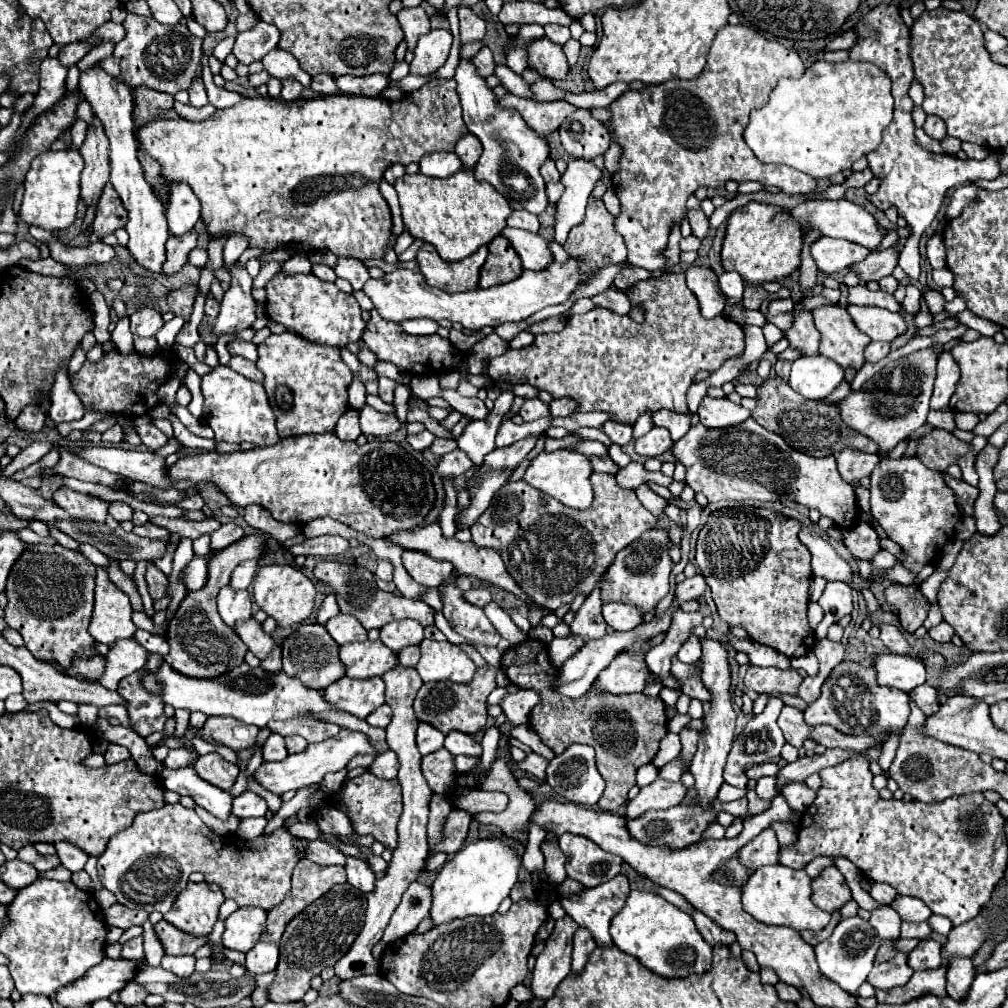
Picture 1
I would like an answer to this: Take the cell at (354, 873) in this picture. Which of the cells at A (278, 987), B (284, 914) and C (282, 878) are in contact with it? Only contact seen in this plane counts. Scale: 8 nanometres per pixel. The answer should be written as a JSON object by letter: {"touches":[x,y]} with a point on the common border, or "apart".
{"A":{"touches":[356,887]},"B":{"touches":[345,873]},"C":"apart"}

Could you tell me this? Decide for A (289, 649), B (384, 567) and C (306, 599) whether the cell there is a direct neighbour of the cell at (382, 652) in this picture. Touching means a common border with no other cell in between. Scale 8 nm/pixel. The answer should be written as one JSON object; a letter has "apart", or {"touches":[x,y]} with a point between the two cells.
{"A":{"touches":[340,661]},"B":"apart","C":"apart"}

